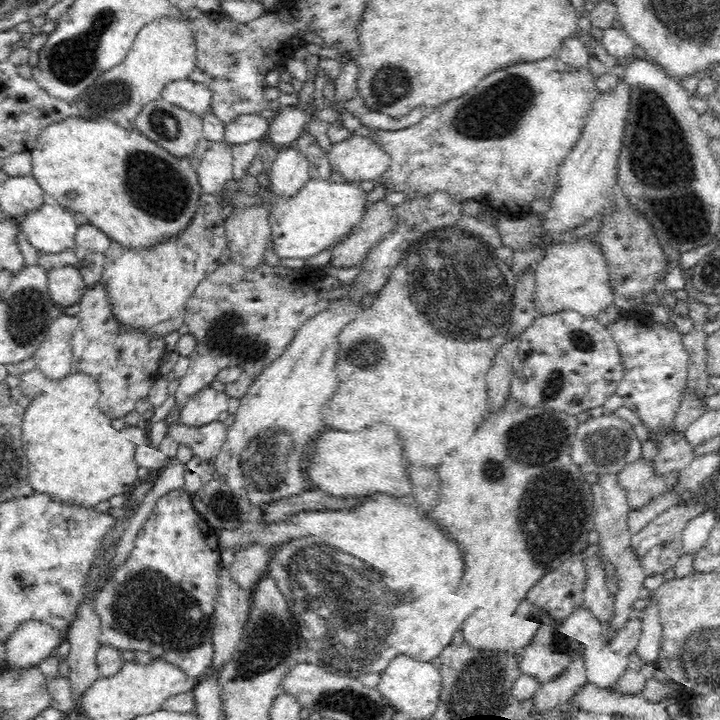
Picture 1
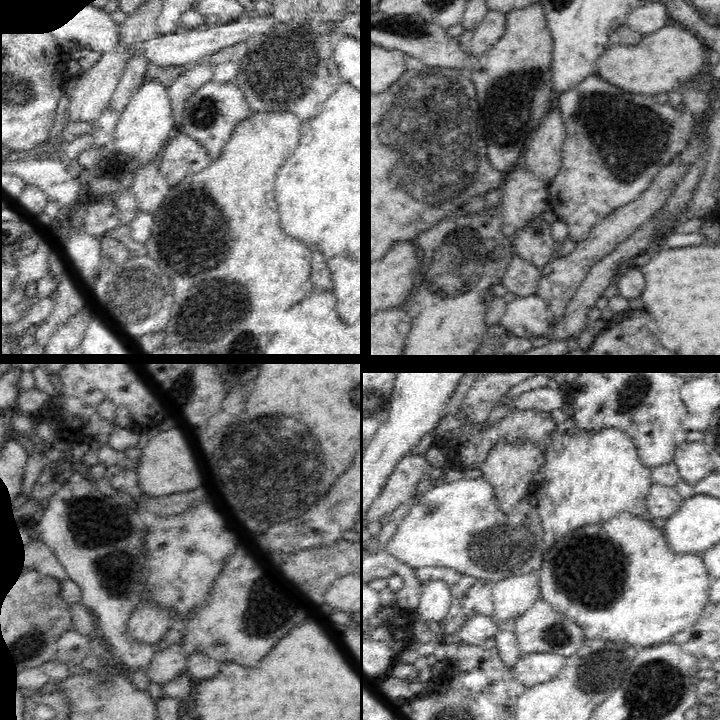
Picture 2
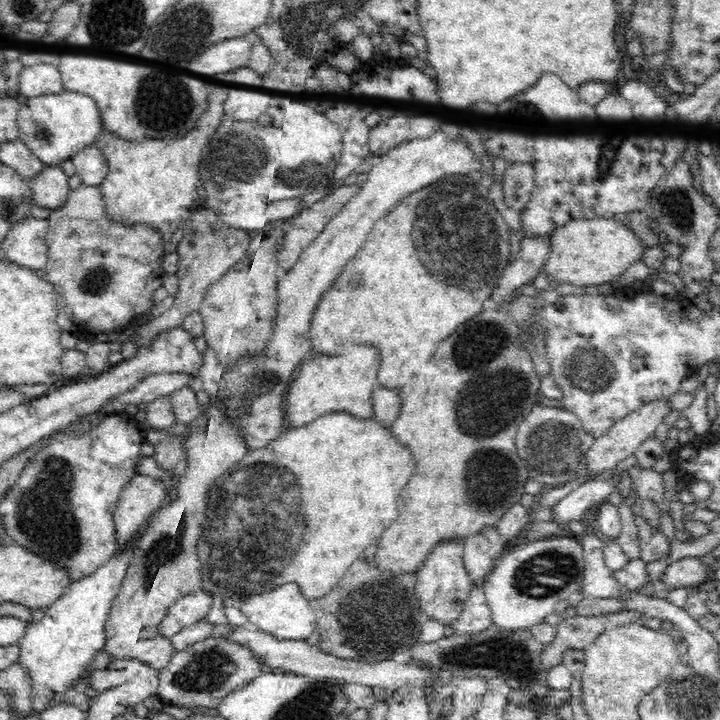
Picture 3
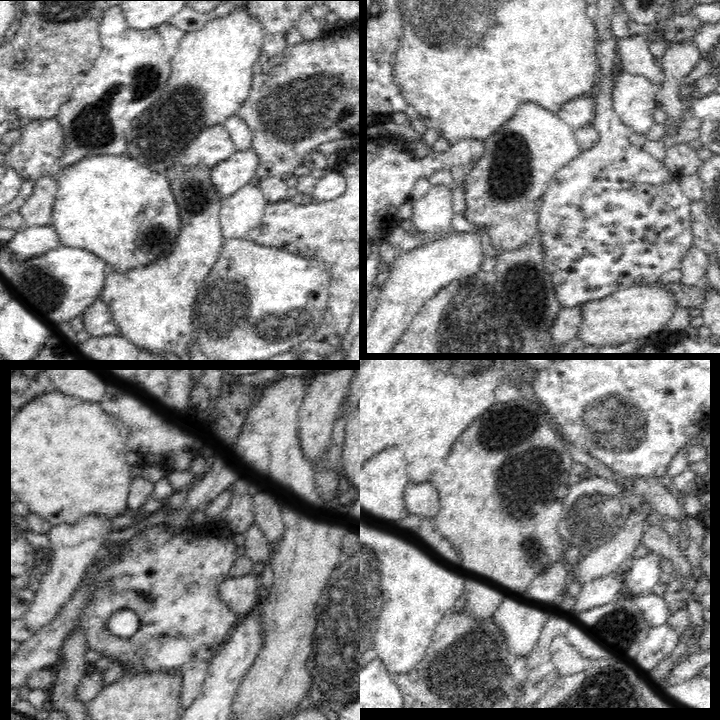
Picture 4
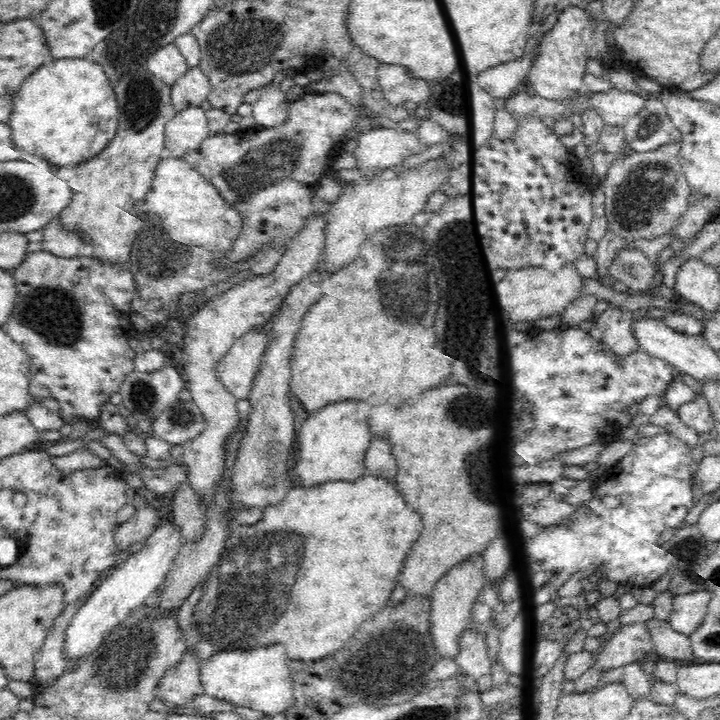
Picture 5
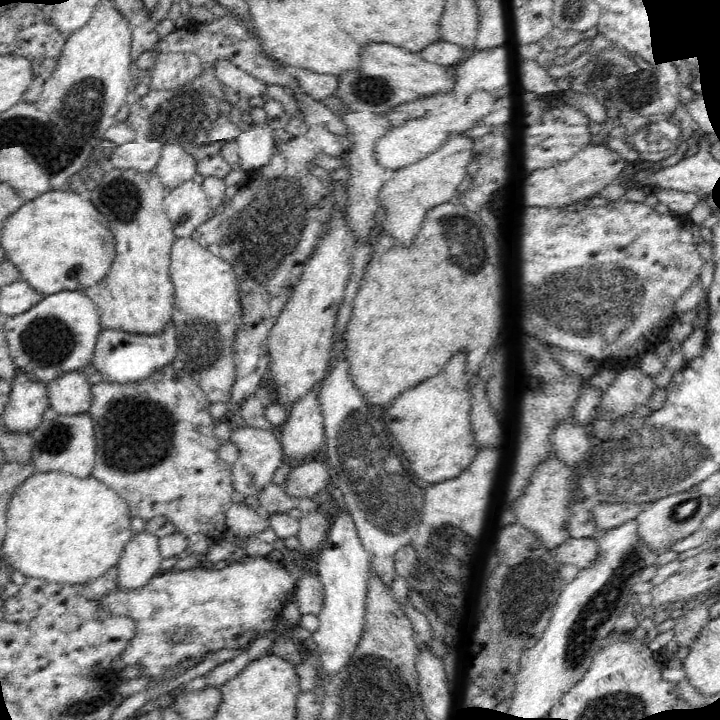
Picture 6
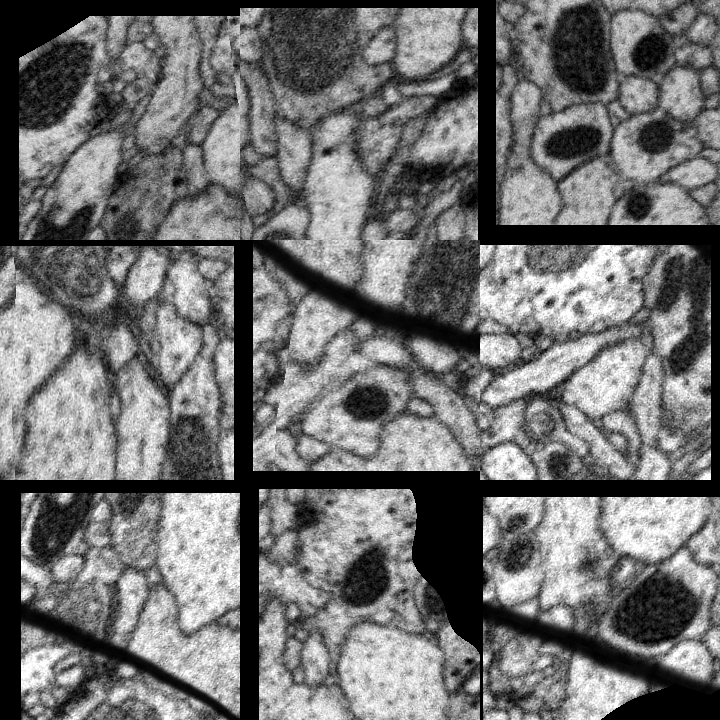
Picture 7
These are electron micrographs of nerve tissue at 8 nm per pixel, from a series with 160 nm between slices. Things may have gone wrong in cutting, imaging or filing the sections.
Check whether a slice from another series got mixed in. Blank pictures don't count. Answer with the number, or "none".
none

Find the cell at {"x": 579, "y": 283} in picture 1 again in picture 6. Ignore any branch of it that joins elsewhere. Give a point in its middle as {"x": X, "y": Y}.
{"x": 594, "y": 170}

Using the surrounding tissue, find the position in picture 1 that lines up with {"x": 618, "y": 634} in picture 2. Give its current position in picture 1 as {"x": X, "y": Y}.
{"x": 112, "y": 117}

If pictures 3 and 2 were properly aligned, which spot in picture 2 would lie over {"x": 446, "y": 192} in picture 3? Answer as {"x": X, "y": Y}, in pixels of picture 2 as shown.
{"x": 289, "y": 513}

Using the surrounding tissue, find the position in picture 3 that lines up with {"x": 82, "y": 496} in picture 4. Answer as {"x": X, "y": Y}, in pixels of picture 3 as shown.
{"x": 13, "y": 353}

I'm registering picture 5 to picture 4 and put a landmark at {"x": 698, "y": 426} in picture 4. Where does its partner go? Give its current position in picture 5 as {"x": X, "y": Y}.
{"x": 593, "y": 440}

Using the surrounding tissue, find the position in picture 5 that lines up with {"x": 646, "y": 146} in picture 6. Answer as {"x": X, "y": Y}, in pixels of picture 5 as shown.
{"x": 615, "y": 278}

